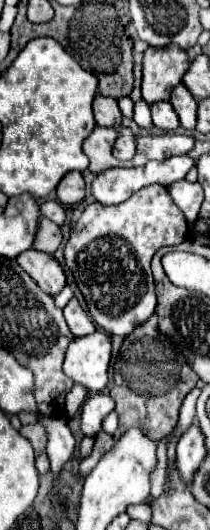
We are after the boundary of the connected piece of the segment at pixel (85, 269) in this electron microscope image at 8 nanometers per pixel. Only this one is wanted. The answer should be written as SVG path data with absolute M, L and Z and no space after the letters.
M150 185L134 193L128 201L120 205L102 205L92 203L84 209L78 223L72 227L70 239L64 247L64 261L76 277L78 289L82 291L88 315L92 321L110 335L128 337L138 325L148 321L156 309L156 291L154 291L154 277L150 271L150 261L154 253L164 245L180 245L188 235L188 221L178 205L172 201L168 189L164 185Z

